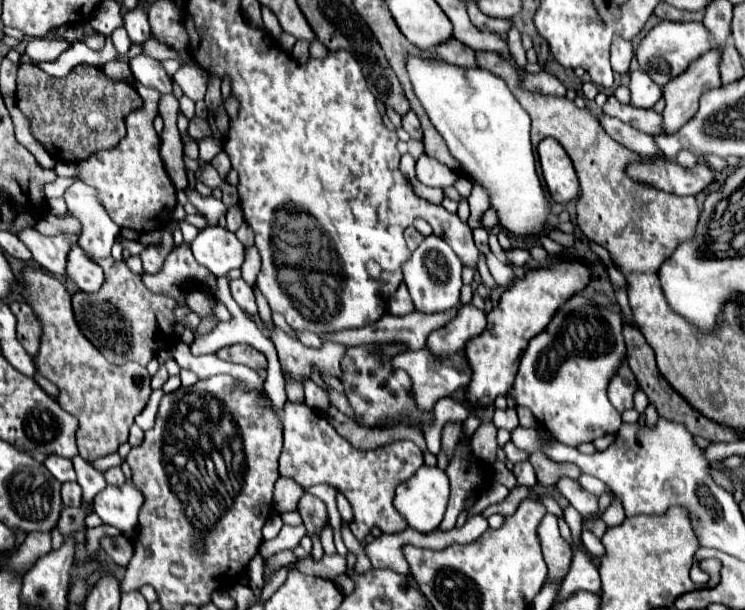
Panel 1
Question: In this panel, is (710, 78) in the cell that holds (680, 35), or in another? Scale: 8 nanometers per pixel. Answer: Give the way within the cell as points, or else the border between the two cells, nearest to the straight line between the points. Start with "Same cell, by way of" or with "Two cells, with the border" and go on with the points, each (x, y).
Two cells, with the border (661, 87), (664, 87), (676, 76), (683, 74), (692, 62), (698, 60), (700, 56), (703, 56), (713, 47)

